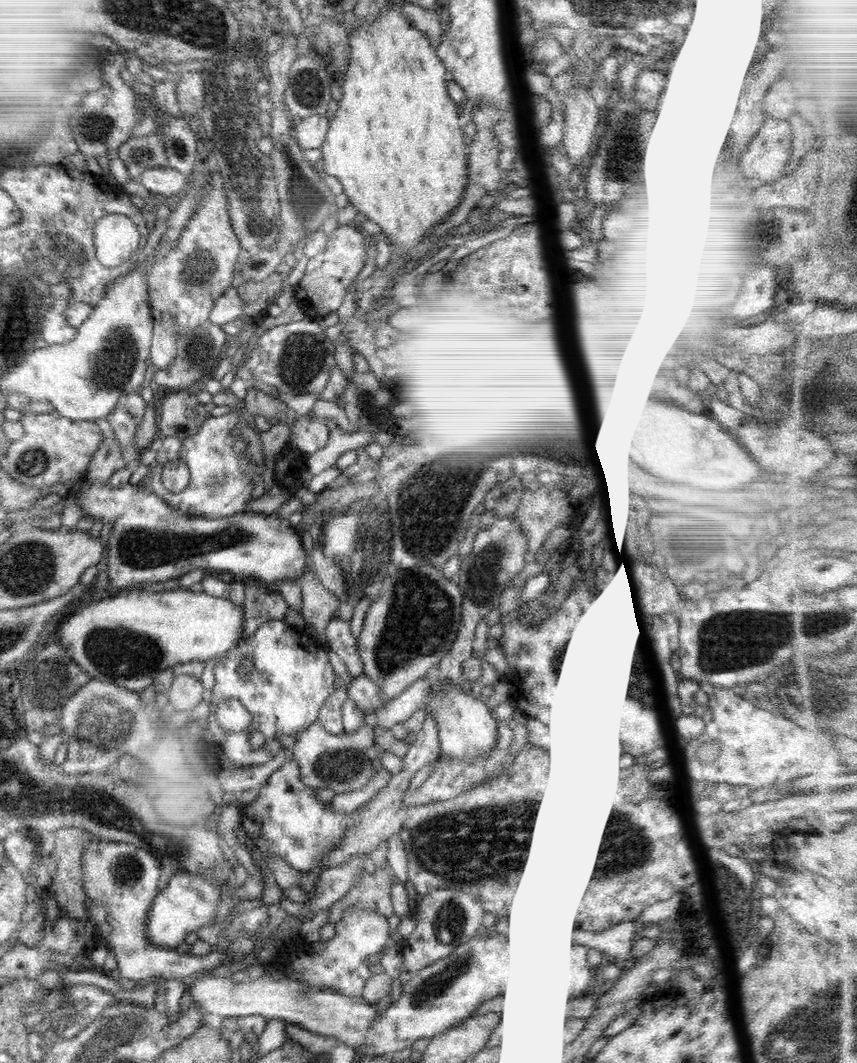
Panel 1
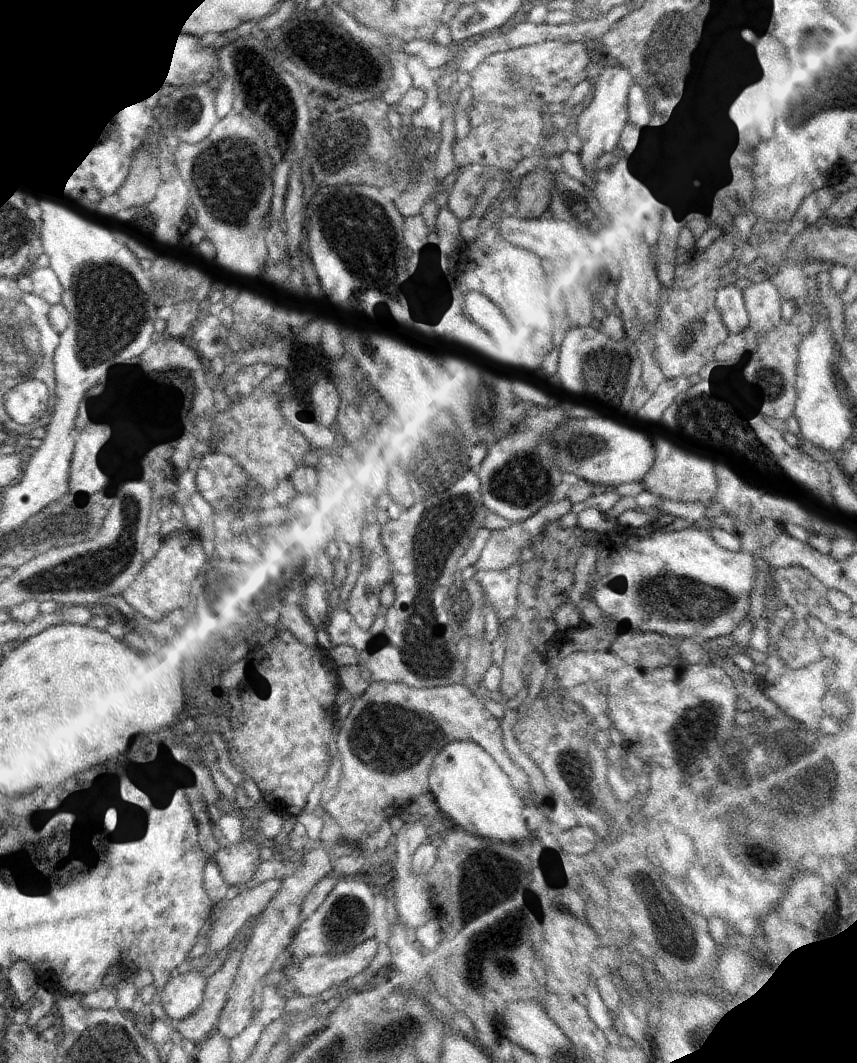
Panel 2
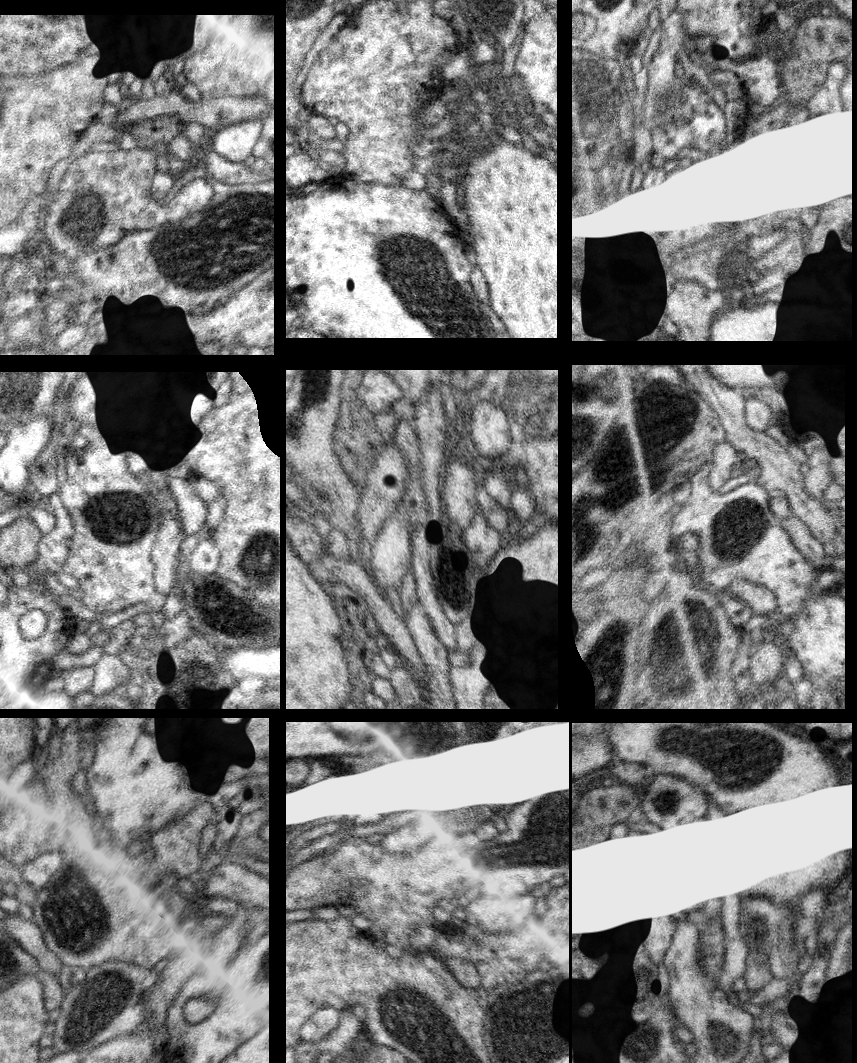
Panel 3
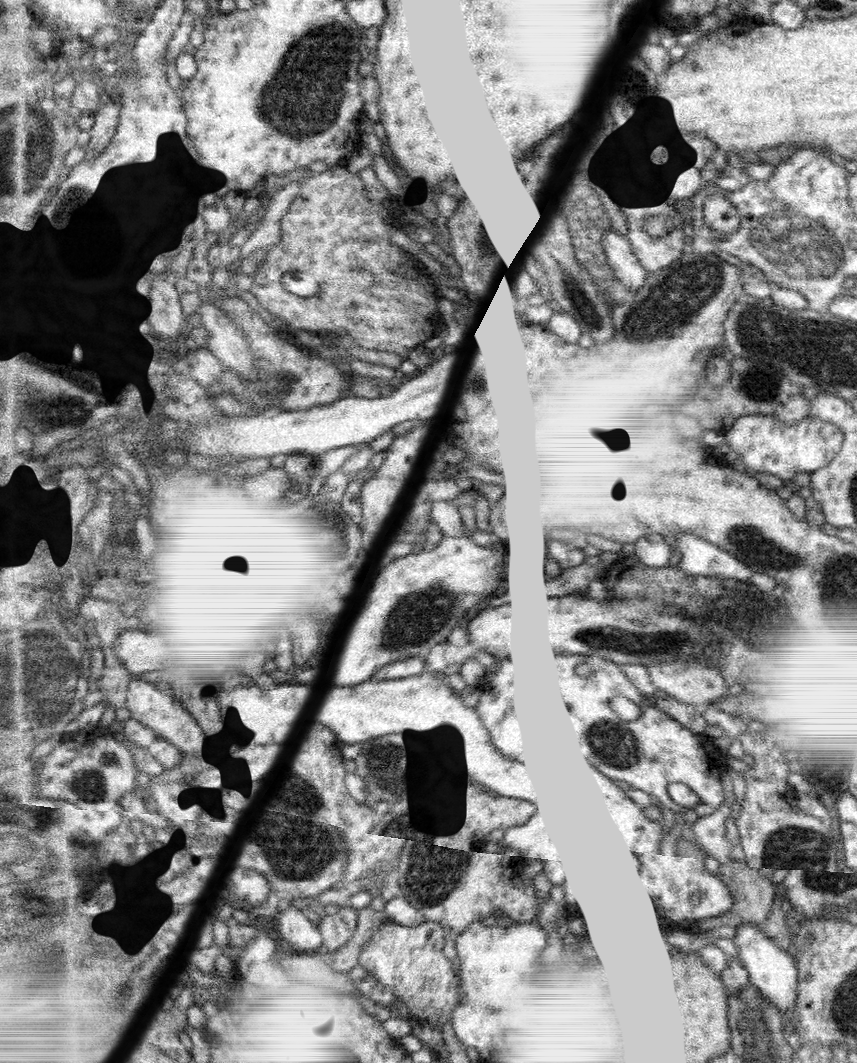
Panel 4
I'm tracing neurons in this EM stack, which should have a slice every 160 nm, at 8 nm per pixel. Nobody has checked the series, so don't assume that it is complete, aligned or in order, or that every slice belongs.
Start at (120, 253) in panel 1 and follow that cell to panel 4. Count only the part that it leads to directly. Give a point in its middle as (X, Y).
(722, 216)

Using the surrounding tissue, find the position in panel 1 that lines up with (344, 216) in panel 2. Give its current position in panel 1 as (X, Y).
(113, 644)

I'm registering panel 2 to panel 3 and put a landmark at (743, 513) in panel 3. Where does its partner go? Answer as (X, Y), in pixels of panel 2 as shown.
(348, 916)

